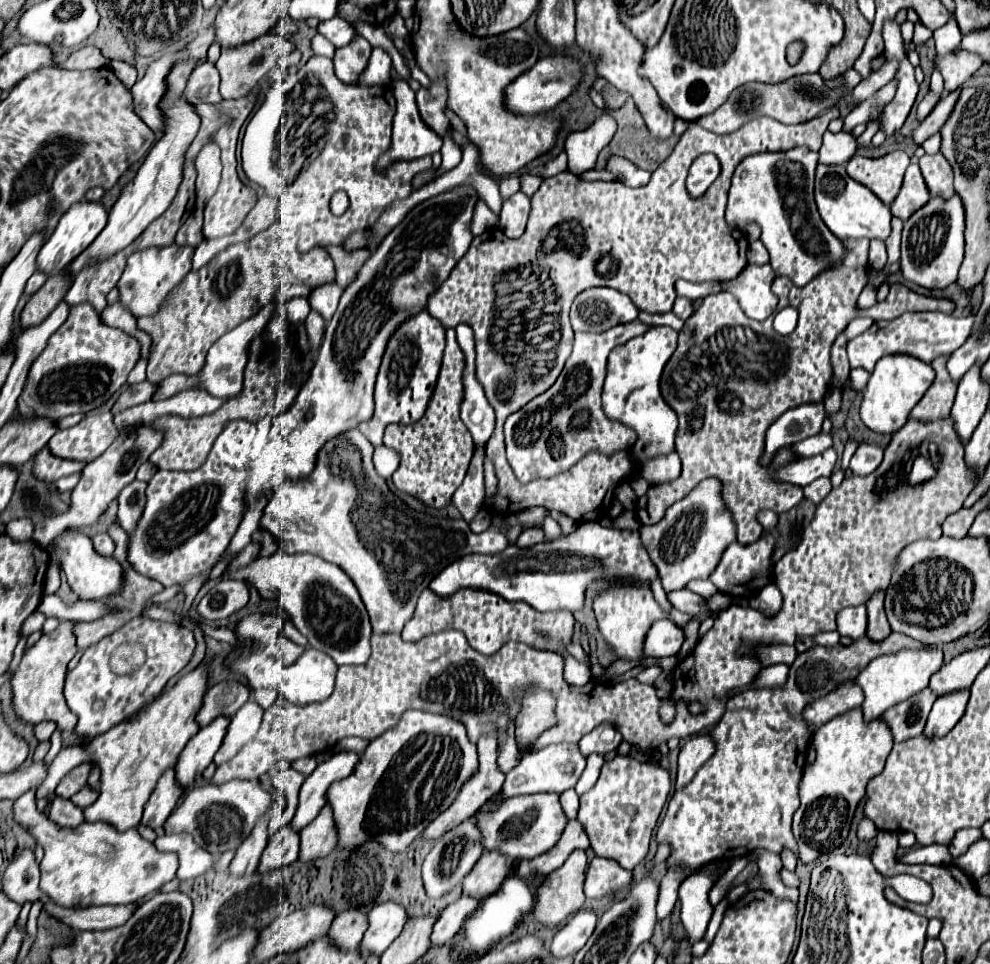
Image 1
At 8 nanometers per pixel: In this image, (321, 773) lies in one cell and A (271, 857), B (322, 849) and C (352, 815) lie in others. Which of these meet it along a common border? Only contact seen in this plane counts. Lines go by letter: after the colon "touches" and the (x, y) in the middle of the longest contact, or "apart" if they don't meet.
A: touches (293, 828)
B: touches (313, 818)
C: touches (341, 779)

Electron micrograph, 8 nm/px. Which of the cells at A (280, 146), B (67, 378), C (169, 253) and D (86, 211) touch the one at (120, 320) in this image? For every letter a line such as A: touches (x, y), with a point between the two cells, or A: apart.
A: touches (150, 338)
B: touches (123, 331)
C: touches (127, 310)
D: apart

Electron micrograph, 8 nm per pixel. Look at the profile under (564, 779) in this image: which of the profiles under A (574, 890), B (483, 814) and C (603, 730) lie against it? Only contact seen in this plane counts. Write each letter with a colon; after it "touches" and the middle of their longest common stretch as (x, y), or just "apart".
A: apart
B: touches (529, 794)
C: touches (580, 751)

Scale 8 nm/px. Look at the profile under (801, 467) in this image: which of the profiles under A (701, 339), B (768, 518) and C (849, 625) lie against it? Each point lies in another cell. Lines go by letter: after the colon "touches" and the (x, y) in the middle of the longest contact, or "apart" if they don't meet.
A: touches (784, 479)
B: apart
C: apart

